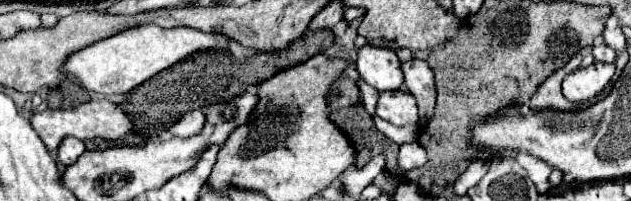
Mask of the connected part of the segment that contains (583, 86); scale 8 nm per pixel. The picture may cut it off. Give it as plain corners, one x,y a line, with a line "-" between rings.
592,63
590,67
580,67
566,75
562,81
562,93
570,101
586,101
598,95
612,79
614,65

